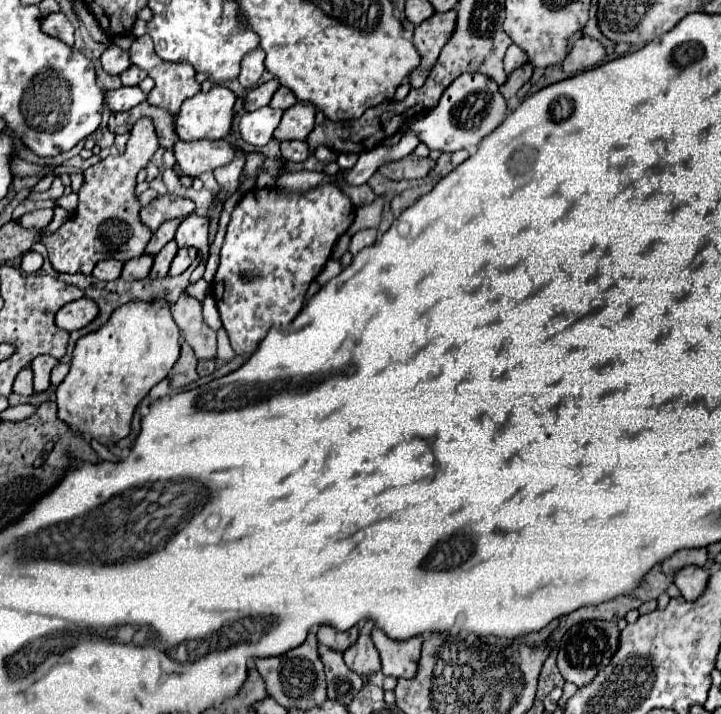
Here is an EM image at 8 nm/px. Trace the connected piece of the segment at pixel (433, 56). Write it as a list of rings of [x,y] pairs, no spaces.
[[[449,10],[443,14],[433,14],[431,18],[427,18],[415,28],[413,44],[421,54],[421,64],[409,76],[409,82],[413,88],[419,88],[429,76],[431,68],[439,58],[441,48],[445,46],[445,42],[451,38],[455,30],[455,22],[457,22],[457,12]]]

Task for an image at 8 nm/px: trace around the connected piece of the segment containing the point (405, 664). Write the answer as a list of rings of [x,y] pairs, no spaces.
[[[373,628],[371,632],[373,644],[379,650],[381,656],[381,672],[385,676],[415,676],[417,662],[421,654],[421,636],[409,638],[409,640],[391,640],[387,634],[383,634],[379,628]]]

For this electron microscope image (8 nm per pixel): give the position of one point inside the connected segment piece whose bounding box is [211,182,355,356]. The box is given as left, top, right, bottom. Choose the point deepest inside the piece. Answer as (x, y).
(276, 243)

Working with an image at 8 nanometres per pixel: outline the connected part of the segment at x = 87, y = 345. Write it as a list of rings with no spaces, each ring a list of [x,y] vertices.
[[[129,302],[117,308],[109,322],[97,332],[83,336],[73,352],[71,370],[57,388],[59,420],[71,426],[79,434],[89,434],[93,440],[111,448],[131,432],[131,418],[137,404],[149,394],[149,390],[169,376],[173,364],[179,358],[179,326],[173,322],[171,308],[165,302]]]

